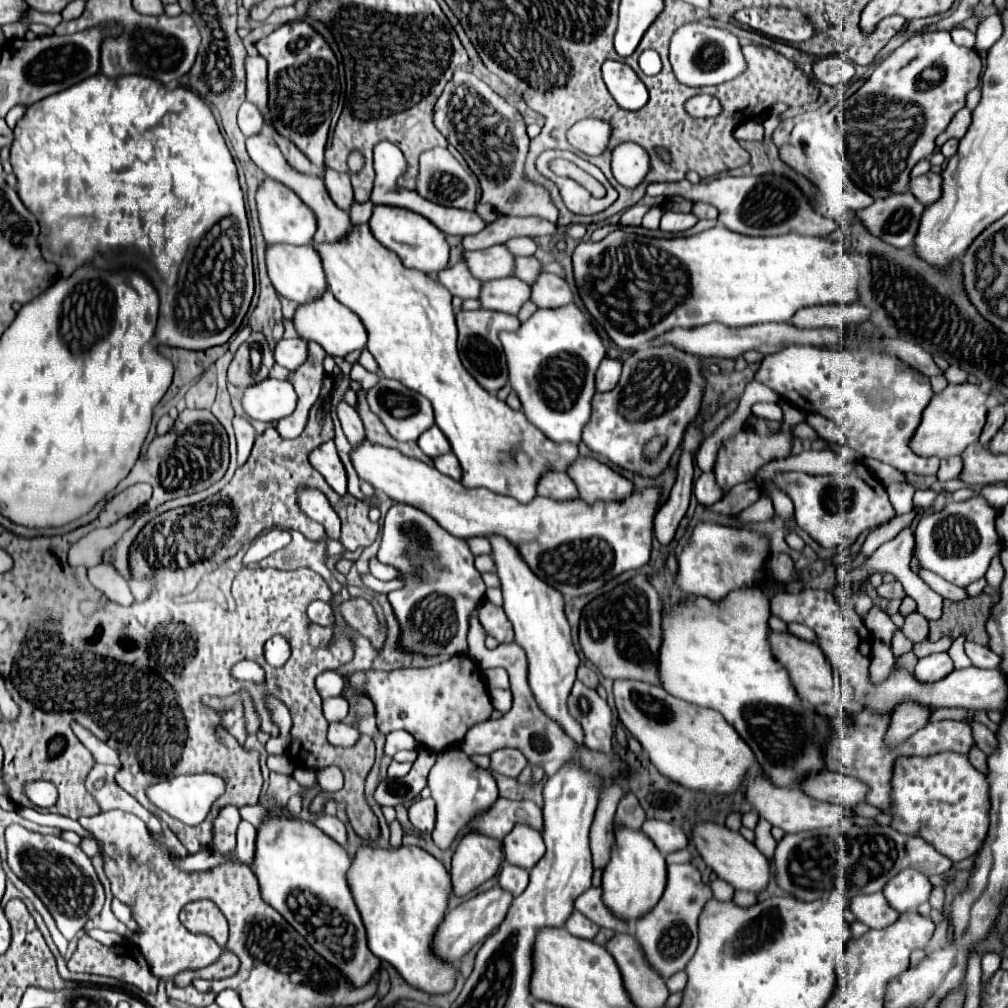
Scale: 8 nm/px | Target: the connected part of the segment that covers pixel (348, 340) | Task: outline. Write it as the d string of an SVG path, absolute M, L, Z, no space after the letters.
M326 292L320 300L316 300L312 304L302 304L296 310L294 326L300 334L300 338L318 342L330 356L346 356L354 350L364 350L366 342L368 342L368 332L366 332L362 320L354 312L350 312L344 304L340 304L332 296L332 292Z

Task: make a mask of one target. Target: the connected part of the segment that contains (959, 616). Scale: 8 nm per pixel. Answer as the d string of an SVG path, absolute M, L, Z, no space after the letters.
M980 594L976 598L968 598L964 602L950 602L944 600L944 616L940 620L930 622L930 636L928 640L934 642L938 640L942 634L946 636L962 636L962 634L970 634L978 640L978 634L982 632L982 640L988 642L988 632L986 632L986 620L994 608L994 604L998 604L998 596L996 594Z

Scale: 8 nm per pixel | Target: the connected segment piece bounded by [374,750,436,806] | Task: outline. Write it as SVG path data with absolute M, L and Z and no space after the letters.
M420 750L412 770L404 778L386 778L376 788L376 802L382 806L396 806L396 804L410 804L416 800L426 786L428 772L436 760L436 754L430 750Z

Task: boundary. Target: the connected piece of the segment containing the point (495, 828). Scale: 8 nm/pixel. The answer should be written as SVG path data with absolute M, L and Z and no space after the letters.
M498 798L486 812L478 812L468 822L468 828L502 840L516 822L530 824L542 830L542 810L534 802L528 802L528 800L514 802L508 798Z

